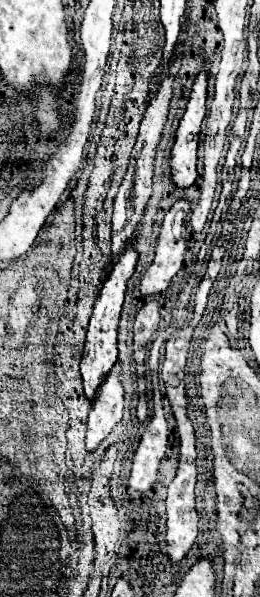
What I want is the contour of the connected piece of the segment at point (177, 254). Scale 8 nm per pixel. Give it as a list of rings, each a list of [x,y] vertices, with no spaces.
[[[179,198],[165,214],[157,248],[155,248],[155,260],[147,268],[145,276],[141,278],[139,288],[143,296],[151,296],[165,290],[171,278],[181,270],[183,256],[185,256],[185,240],[183,240],[183,232],[175,232],[175,222],[181,216],[187,216],[189,210],[191,210],[191,202],[187,198]]]

